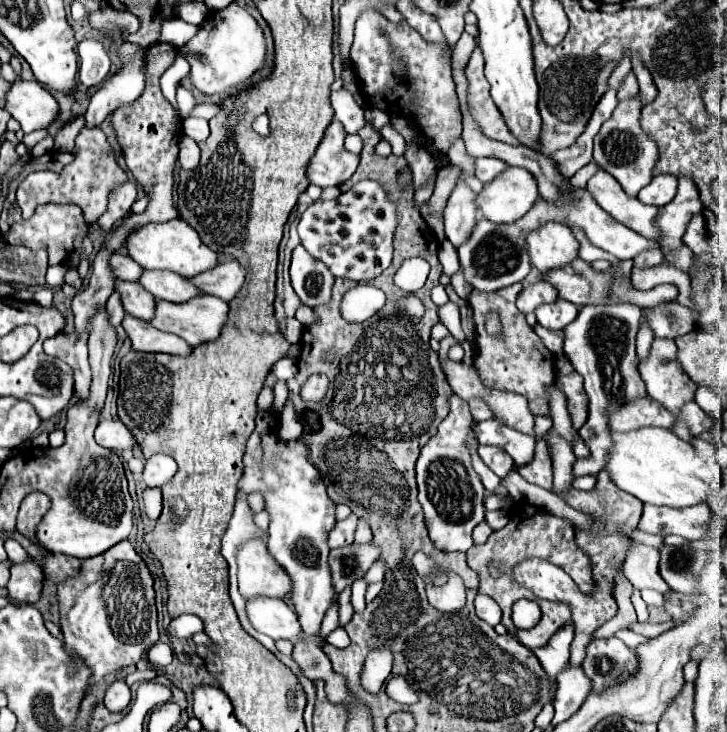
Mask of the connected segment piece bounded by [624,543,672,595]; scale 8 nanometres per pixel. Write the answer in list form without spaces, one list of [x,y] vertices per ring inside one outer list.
[[[634,543],[624,563],[624,575],[636,589],[656,589],[662,595],[666,595],[672,589],[662,579],[658,563],[660,563],[660,553],[656,549],[646,547],[642,543]]]

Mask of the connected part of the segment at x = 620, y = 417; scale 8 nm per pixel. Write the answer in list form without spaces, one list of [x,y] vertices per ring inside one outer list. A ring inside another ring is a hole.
[[[650,397],[636,399],[634,403],[626,403],[610,417],[610,429],[622,433],[636,431],[640,427],[650,427],[650,425],[672,429],[674,423],[676,423],[674,415]]]

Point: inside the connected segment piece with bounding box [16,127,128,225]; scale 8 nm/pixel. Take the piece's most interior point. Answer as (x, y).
(88, 182)

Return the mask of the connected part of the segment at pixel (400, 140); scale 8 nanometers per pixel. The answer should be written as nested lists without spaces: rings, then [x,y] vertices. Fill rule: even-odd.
[[[386,125],[386,127],[382,129],[382,135],[384,135],[384,139],[392,145],[392,153],[398,155],[398,157],[402,157],[404,151],[406,151],[406,141],[404,141],[404,137],[402,137],[400,133],[396,133],[390,125]]]

